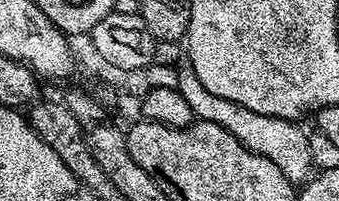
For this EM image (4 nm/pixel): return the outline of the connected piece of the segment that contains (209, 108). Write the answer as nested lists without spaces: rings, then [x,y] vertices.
[[[189,65],[180,66],[178,73],[179,92],[181,97],[185,97],[185,101],[189,101],[189,109],[193,109],[196,120],[204,119],[215,125],[221,125],[221,129],[229,129],[229,133],[233,133],[233,137],[237,137],[241,145],[273,161],[273,165],[277,165],[277,169],[281,169],[281,173],[285,173],[285,177],[289,177],[289,181],[293,184],[302,184],[312,174],[309,135],[307,131],[303,132],[299,128],[298,122],[265,117],[265,113],[253,113],[253,109],[245,109],[245,105],[237,105],[233,101],[225,101],[225,97],[209,93],[209,89],[205,89],[205,85],[197,81],[197,73],[193,73]]]

